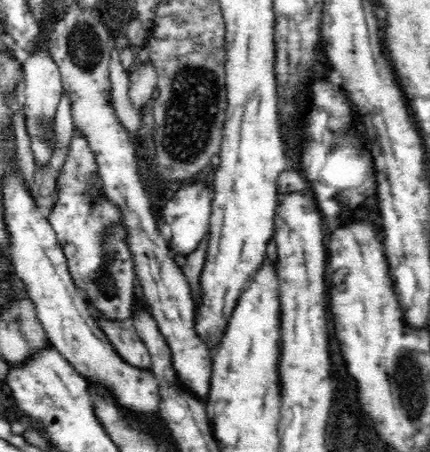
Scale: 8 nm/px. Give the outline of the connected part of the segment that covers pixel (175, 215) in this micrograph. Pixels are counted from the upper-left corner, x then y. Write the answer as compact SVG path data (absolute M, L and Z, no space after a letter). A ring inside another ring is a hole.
M184 182L178 192L166 202L164 206L164 224L168 226L170 237L172 237L171 247L181 254L190 255L197 249L199 244L206 238L205 234L209 232L209 223L211 222L211 209L213 201L213 192L206 188L202 182Z

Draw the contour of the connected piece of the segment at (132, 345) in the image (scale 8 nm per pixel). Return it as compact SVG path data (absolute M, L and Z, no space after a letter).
M97 312L96 318L98 327L107 334L113 347L124 361L131 363L132 366L150 368L150 353L133 328L127 324L123 325L120 321L109 320L100 312Z

